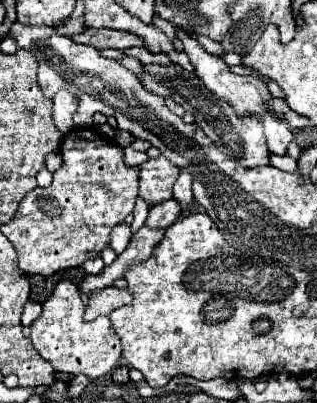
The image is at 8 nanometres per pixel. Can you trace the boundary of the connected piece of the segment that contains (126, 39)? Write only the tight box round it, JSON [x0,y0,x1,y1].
[75,29,145,49]

